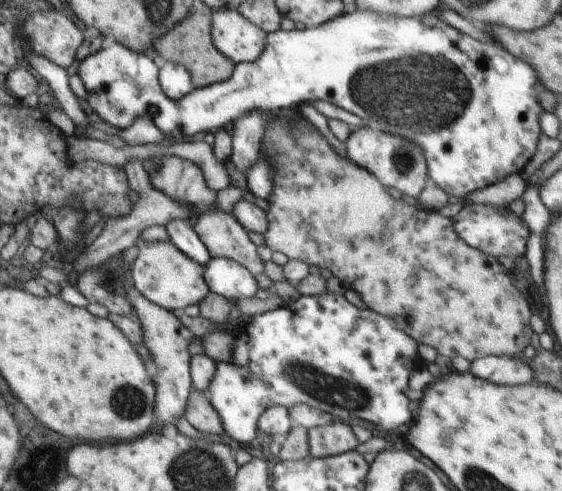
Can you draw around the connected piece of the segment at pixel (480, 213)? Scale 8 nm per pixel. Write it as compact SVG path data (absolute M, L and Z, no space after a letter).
M472 203L465 205L454 217L453 228L457 231L459 237L461 237L469 246L475 247L477 250L484 252L489 257L498 258L505 255L518 255L525 256L527 252L527 240L529 240L529 228L524 224L523 219L516 215L511 210L505 210L504 207L496 207L490 204L477 204Z

